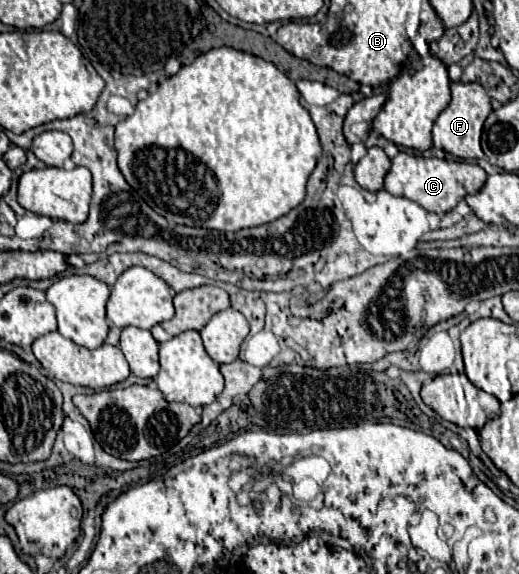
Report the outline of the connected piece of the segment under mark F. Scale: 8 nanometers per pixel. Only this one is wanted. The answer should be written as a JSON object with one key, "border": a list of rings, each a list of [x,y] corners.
{"border":[[[462,81],[451,82],[450,89],[452,101],[438,115],[434,129],[432,129],[434,147],[448,151],[460,159],[482,159],[484,157],[482,147],[480,147],[482,125],[492,111],[492,101],[488,97],[488,91],[480,83],[462,83]]]}

